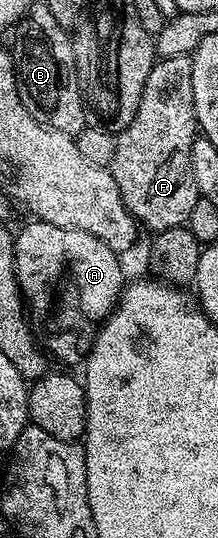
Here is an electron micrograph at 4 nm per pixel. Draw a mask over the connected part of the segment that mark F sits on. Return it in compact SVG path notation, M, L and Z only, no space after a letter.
M178 56L177 58L159 58L156 59L153 70L149 70L149 78L145 78L145 90L141 94L141 102L137 106L137 114L133 114L133 122L129 122L129 126L125 126L117 133L115 137L115 153L109 165L111 169L111 177L117 182L121 198L125 202L125 206L131 211L131 215L135 217L140 225L143 224L148 228L151 234L164 232L170 228L178 228L186 225L189 213L192 212L193 206L197 206L197 202L201 199L197 190L197 182L193 178L193 170L191 169L191 151L193 150L193 142L197 139L197 121L195 119L195 103L193 102L193 66L191 65L191 56Z

